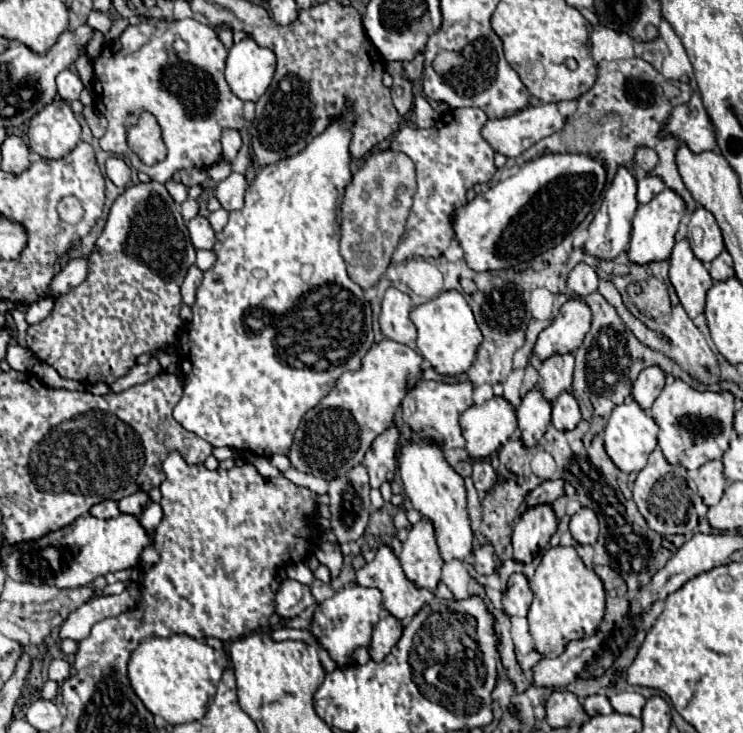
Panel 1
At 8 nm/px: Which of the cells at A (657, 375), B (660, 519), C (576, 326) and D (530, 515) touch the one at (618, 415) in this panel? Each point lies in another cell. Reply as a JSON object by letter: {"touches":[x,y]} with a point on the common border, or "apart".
{"A":{"touches":[638,403]},"B":{"touches":[648,457]},"C":"apart","D":"apart"}

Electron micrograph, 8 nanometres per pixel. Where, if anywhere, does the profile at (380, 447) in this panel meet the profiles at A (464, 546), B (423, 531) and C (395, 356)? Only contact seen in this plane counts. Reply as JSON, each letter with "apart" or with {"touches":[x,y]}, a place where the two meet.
{"A":{"touches":[397,460]},"B":"apart","C":{"touches":[374,440]}}

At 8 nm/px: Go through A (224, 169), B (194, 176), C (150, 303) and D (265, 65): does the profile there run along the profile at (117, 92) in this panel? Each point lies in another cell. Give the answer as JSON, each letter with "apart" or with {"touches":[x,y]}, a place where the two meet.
{"A":{"touches":[213,163]},"B":{"touches":[188,168]},"C":{"touches":[158,181]},"D":{"touches":[227,81]}}

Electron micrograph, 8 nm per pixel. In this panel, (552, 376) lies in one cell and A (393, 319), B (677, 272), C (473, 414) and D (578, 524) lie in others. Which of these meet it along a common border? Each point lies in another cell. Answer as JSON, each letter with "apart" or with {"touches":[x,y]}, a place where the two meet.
{"A":"apart","B":"apart","C":"apart","D":"apart"}

